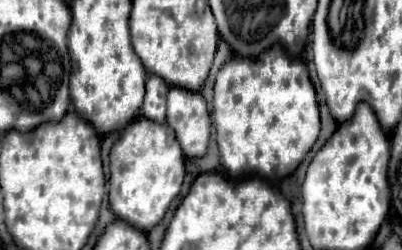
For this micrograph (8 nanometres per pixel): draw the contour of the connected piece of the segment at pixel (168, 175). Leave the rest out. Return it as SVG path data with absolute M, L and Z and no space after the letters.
M137 119L121 133L111 149L109 205L111 211L139 231L151 231L167 213L171 201L179 195L185 177L185 157L169 125Z

